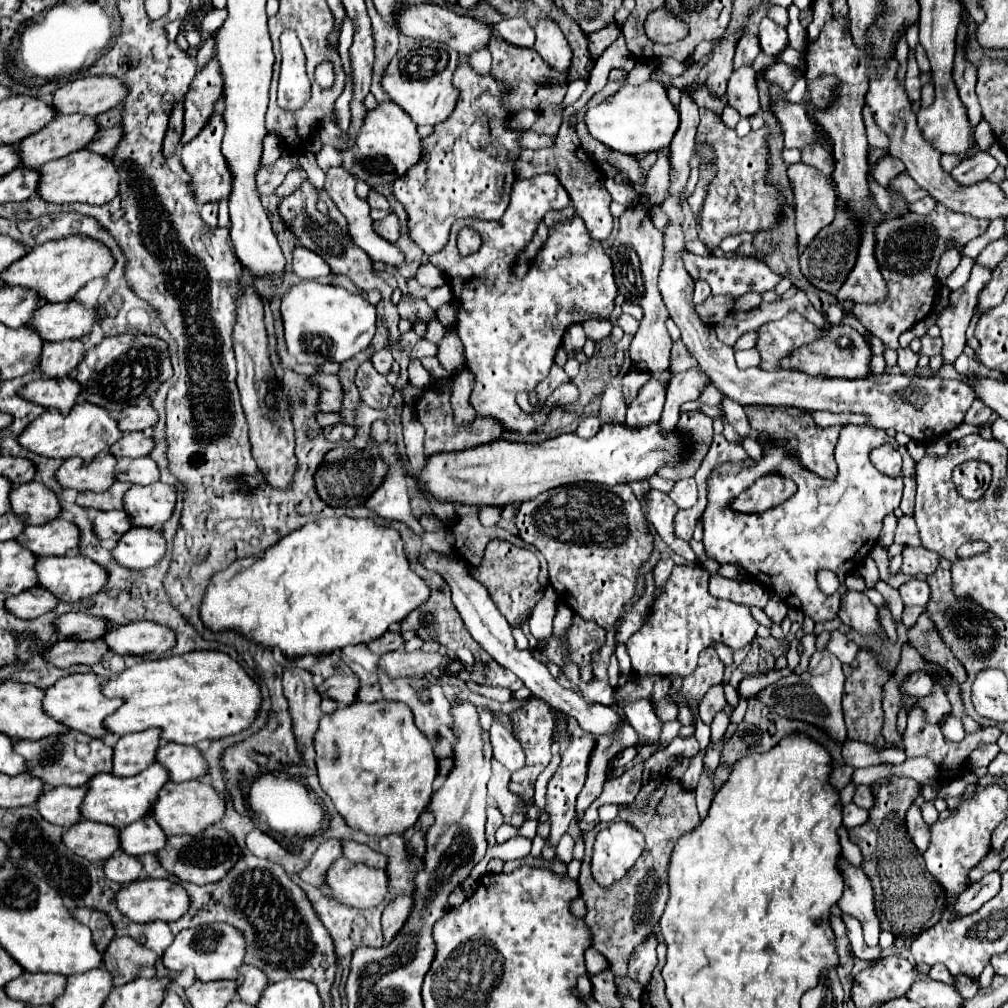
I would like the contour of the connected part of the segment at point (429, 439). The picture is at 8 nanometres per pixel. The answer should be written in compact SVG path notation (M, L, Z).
M441 386L435 392L429 392L429 388L419 396L417 404L415 404L415 412L419 422L425 428L425 458L429 458L431 454L439 454L439 452L459 452L459 450L469 450L475 448L479 444L489 444L495 442L503 436L503 426L501 422L497 422L495 418L483 418L483 416L475 416L475 420L467 426L457 426L453 420L453 410L451 410L451 386Z

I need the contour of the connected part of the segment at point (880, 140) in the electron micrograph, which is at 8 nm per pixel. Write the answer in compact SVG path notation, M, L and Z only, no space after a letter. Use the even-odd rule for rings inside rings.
M865 106L863 108L863 118L865 118L865 128L867 128L867 134L869 134L869 144L875 146L875 148L881 148L881 150L889 150L889 138L877 128L869 108Z

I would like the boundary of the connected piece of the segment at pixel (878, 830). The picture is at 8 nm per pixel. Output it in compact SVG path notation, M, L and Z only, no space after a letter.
M891 778L891 784L883 788L873 786L875 810L869 812L869 820L863 826L849 830L849 840L857 844L863 854L861 868L873 886L881 928L899 934L897 938L915 938L919 932L931 928L939 922L945 904L941 902L945 900L941 896L941 886L927 874L923 856L917 852L905 830L905 812L917 798L919 790L919 782L909 778Z

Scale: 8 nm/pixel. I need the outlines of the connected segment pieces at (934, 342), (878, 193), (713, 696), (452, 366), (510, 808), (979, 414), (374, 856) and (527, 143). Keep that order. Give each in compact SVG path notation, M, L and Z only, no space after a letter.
M923 336L923 338L921 338L921 350L919 350L919 354L927 354L927 356L937 356L937 354L941 354L941 338Z
M869 180L869 188L871 188L873 196L875 196L875 202L877 202L879 210L881 210L883 214L887 214L887 206L891 204L891 198L887 198L887 196L889 196L889 194L887 194L887 190L879 188L879 184L875 184L873 180Z
M711 686L711 690L705 694L705 698L699 704L699 720L703 722L711 722L713 716L725 706L725 694L723 694L723 686Z
M454 329L446 331L438 345L437 358L448 371L457 371L466 366L463 345Z
M493 760L493 774L487 784L487 805L497 807L505 818L511 818L515 810L523 810L523 802L519 802L507 786L509 778L511 774L497 760Z
M975 399L965 415L964 423L975 427L982 427L985 425L991 414L992 410L990 408L984 406L980 400Z
M355 840L343 842L343 856L349 858L351 862L363 862L363 864L373 866L373 868L385 868L387 866L387 858L383 854L371 850L369 846L361 846L361 842L355 842Z
M533 130L525 132L525 134L519 138L519 144L521 144L523 148L547 148L547 146L551 146L553 142L555 142L555 138L539 136L539 134L535 134Z

